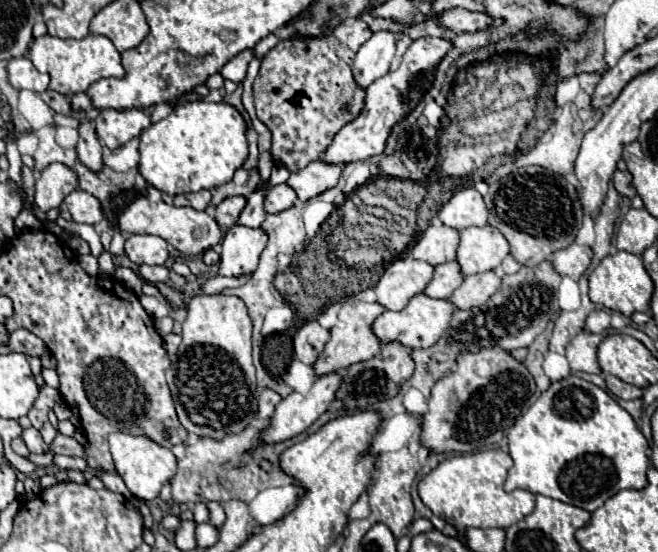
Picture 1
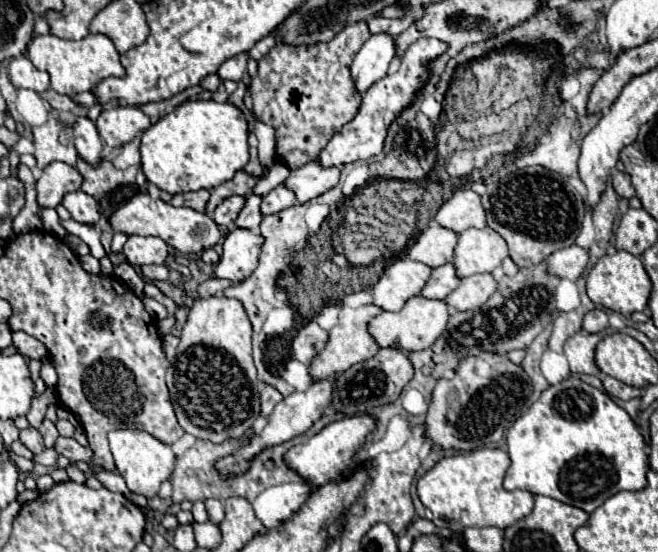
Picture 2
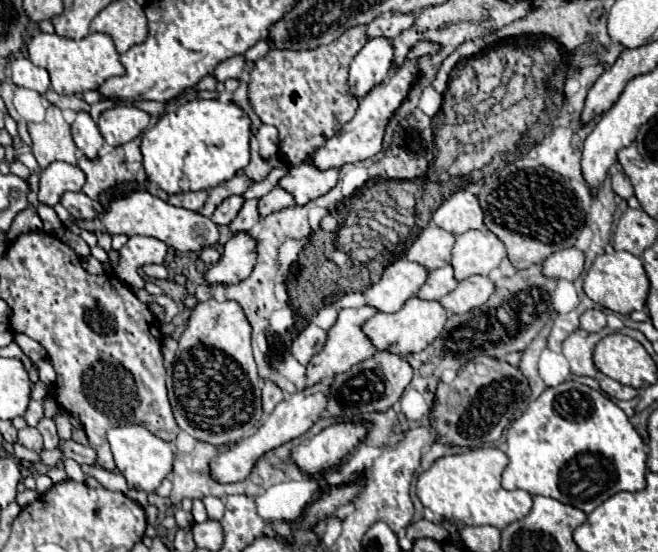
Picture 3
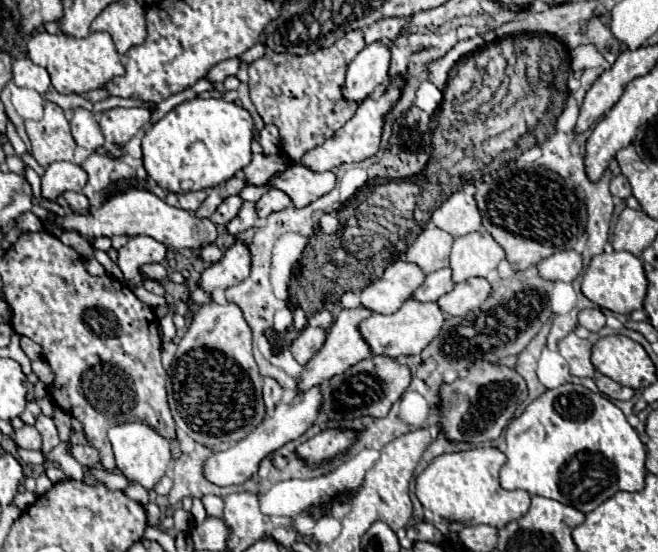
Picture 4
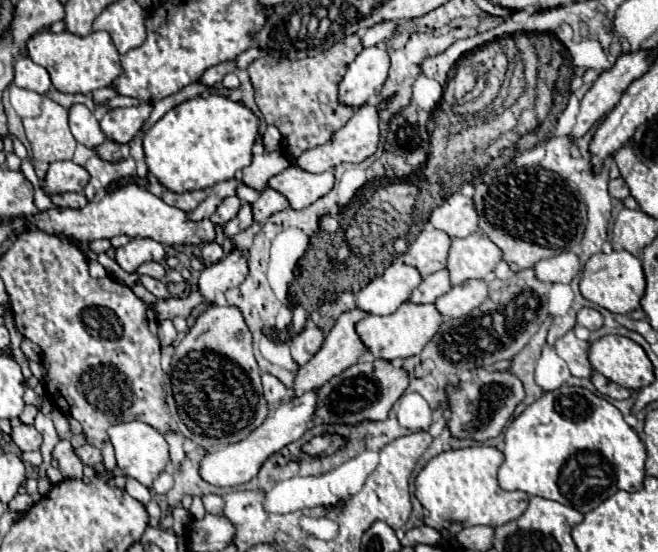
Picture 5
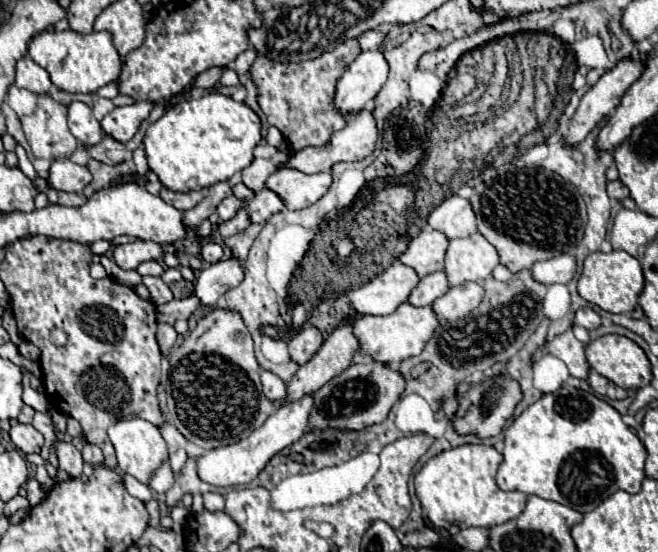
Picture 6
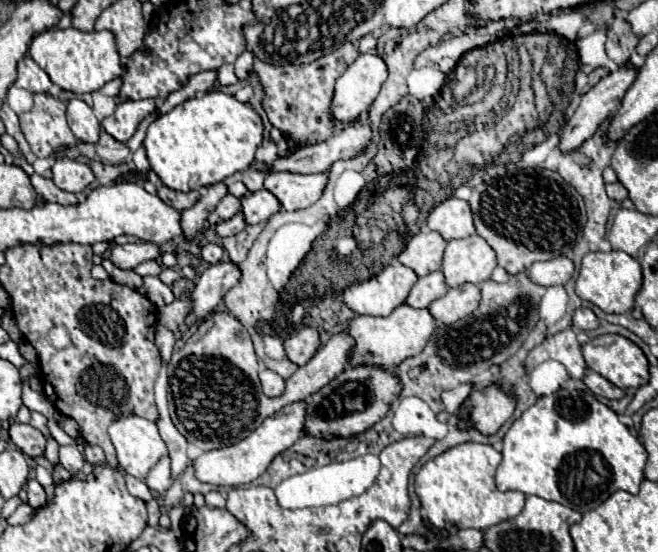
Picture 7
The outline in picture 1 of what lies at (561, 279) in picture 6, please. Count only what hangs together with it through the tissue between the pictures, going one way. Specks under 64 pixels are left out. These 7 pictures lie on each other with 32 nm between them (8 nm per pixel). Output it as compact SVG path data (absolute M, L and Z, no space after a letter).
M570 244L568 248L554 252L550 256L550 262L560 276L570 276L572 280L578 280L586 272L590 258L592 258L592 250L588 246Z

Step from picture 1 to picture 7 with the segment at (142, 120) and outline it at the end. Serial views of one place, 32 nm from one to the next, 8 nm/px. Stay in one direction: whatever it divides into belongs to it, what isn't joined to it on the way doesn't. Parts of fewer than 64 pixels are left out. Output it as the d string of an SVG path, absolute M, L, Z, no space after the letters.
M152 98L146 100L126 100L120 102L112 116L102 120L102 128L120 142L128 142L136 132L138 124L156 110L156 102Z

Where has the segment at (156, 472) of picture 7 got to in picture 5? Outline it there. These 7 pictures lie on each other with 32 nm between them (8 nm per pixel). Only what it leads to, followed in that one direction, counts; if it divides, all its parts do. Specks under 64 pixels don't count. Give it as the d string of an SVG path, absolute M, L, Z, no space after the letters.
M162 470L162 472L158 474L158 478L154 480L154 484L152 484L152 490L158 492L158 494L166 494L166 492L172 488L172 484L174 484L172 474L170 474L168 470Z

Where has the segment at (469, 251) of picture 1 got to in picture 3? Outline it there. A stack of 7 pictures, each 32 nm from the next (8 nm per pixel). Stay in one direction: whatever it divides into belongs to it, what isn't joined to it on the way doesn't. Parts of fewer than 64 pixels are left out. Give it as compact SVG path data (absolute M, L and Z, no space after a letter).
M472 230L464 236L456 236L452 250L454 278L460 282L474 274L488 276L502 258L506 258L504 244L500 244L488 230Z

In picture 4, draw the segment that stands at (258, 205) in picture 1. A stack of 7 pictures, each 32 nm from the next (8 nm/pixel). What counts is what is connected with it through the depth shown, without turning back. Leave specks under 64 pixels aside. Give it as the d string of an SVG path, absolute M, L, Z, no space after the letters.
M244 202L238 216L226 224L226 230L228 230L228 234L236 236L256 224L258 224L258 218L256 218L256 210L254 210L254 202Z

